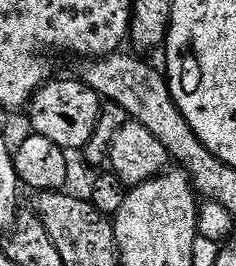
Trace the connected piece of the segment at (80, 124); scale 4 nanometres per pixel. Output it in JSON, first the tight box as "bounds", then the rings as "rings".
{"bounds":[32,78,102,152],"rings":[[[60,78],[57,82],[45,81],[32,96],[32,127],[35,133],[46,136],[55,146],[65,152],[83,151],[92,141],[96,125],[100,119],[102,98],[83,80]]]}

